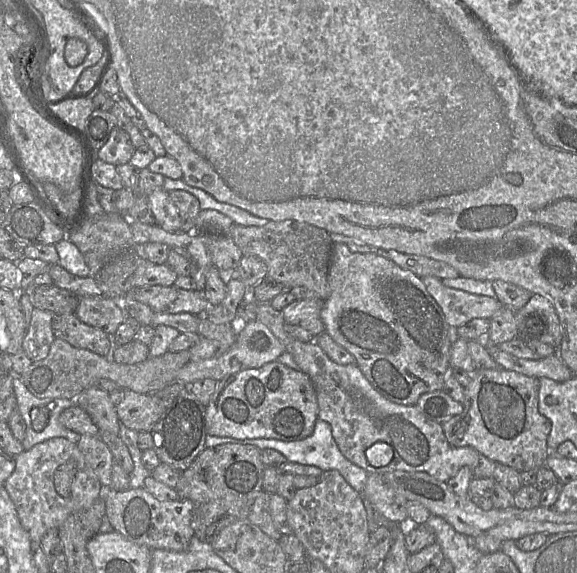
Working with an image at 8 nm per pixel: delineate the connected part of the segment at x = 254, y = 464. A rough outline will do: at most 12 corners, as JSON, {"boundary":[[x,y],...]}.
{"boundary":[[205,448],[174,488],[211,543],[263,491],[262,450]]}

